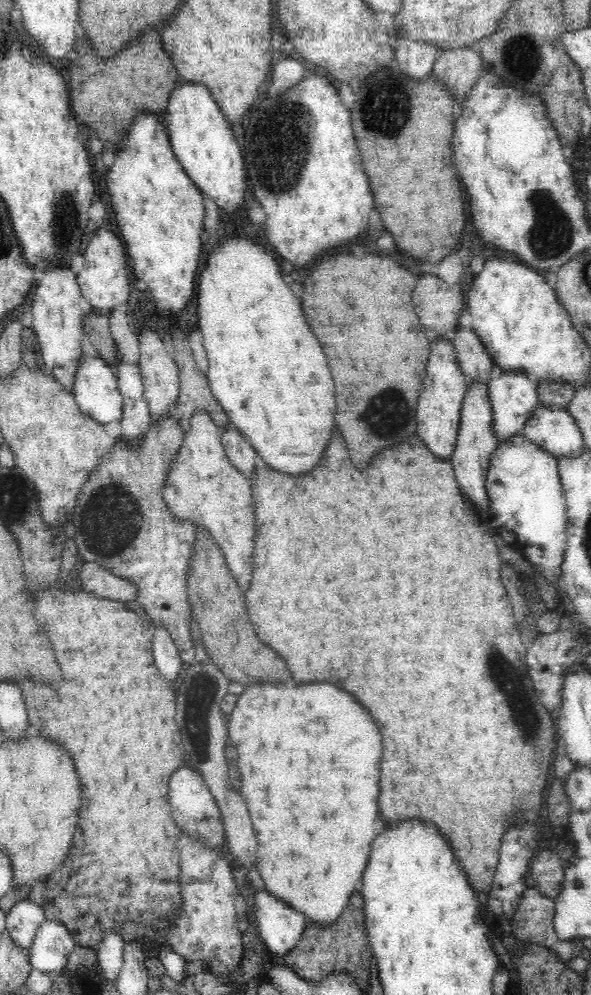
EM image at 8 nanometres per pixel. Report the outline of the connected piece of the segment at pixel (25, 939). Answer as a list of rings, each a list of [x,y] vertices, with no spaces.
[[[28,897],[18,900],[5,915],[5,928],[10,931],[10,935],[16,943],[21,944],[23,948],[30,950],[32,948],[32,939],[36,934],[38,925],[45,919],[42,908],[28,900]]]

